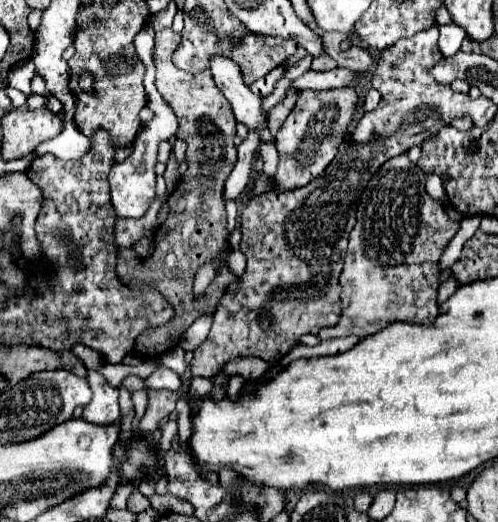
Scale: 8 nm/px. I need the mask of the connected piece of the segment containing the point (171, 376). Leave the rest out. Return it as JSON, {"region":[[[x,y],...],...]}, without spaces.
{"region":[[[159,366],[149,378],[145,378],[145,386],[147,386],[147,390],[167,388],[167,390],[175,392],[175,390],[181,388],[181,378],[173,370],[169,370],[165,366]]]}

